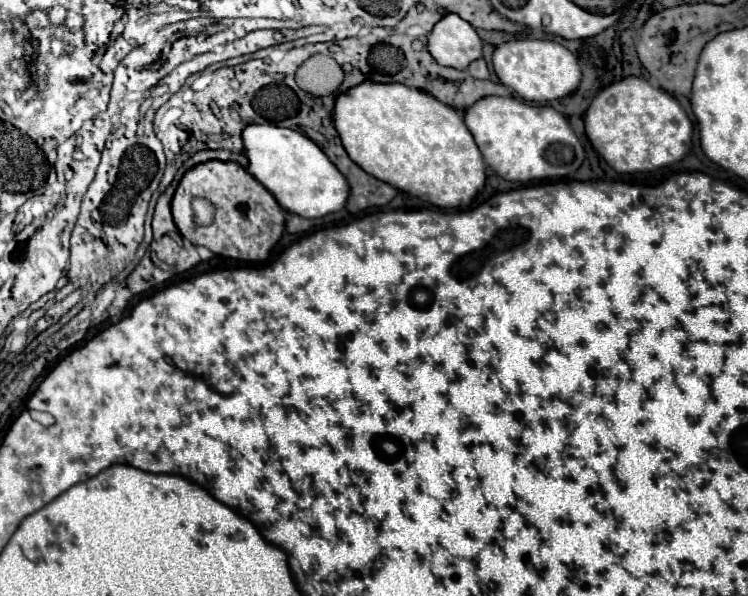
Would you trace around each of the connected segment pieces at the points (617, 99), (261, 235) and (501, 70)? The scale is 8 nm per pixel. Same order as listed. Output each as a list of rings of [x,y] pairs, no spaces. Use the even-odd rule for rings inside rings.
[[[626,77],[604,87],[584,113],[586,135],[594,149],[618,173],[656,171],[680,161],[692,145],[692,123],[680,103],[642,77]]]
[[[208,161],[192,167],[182,177],[172,199],[172,217],[178,231],[194,245],[204,245],[212,253],[230,259],[264,261],[284,231],[286,211],[276,203],[272,193],[256,183],[254,177],[238,163]],[[196,197],[202,197],[214,205],[212,225],[194,225],[192,199]]]
[[[514,39],[496,47],[492,65],[498,79],[514,89],[522,99],[542,103],[570,95],[580,85],[578,59],[560,43],[546,39]]]

